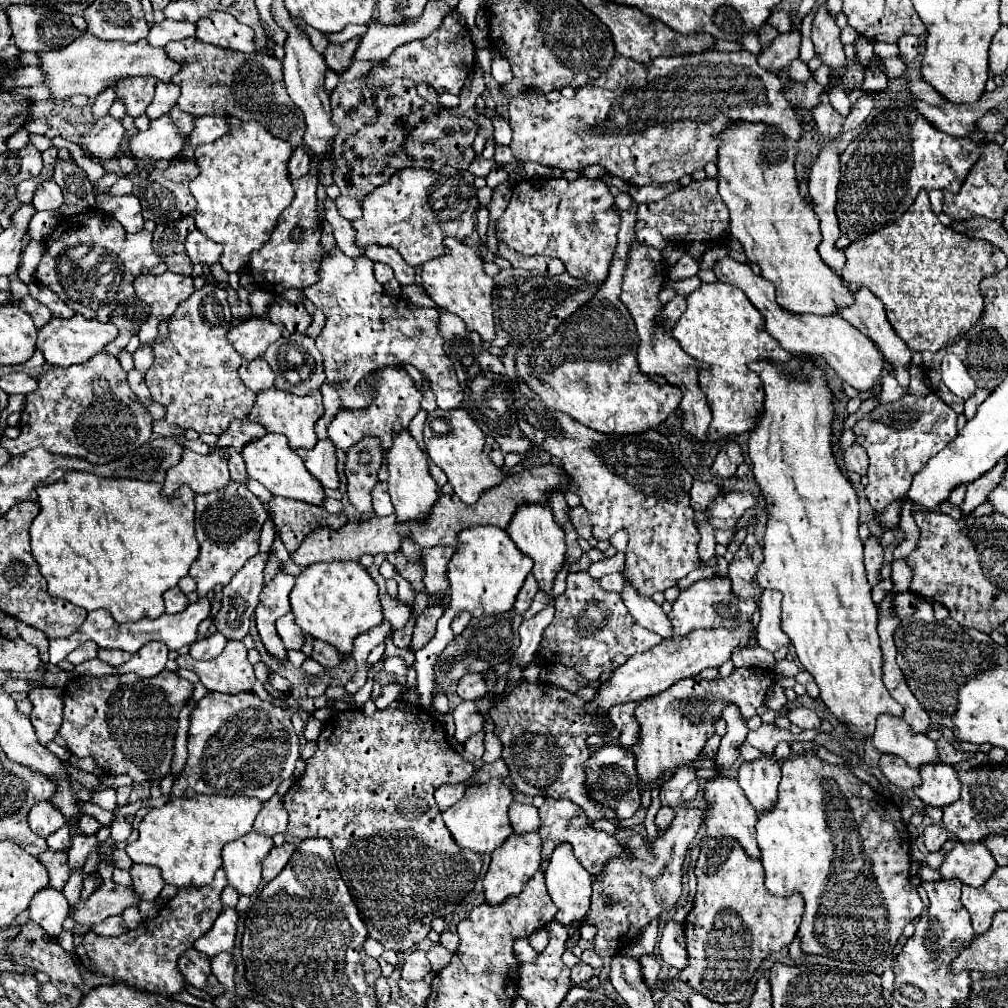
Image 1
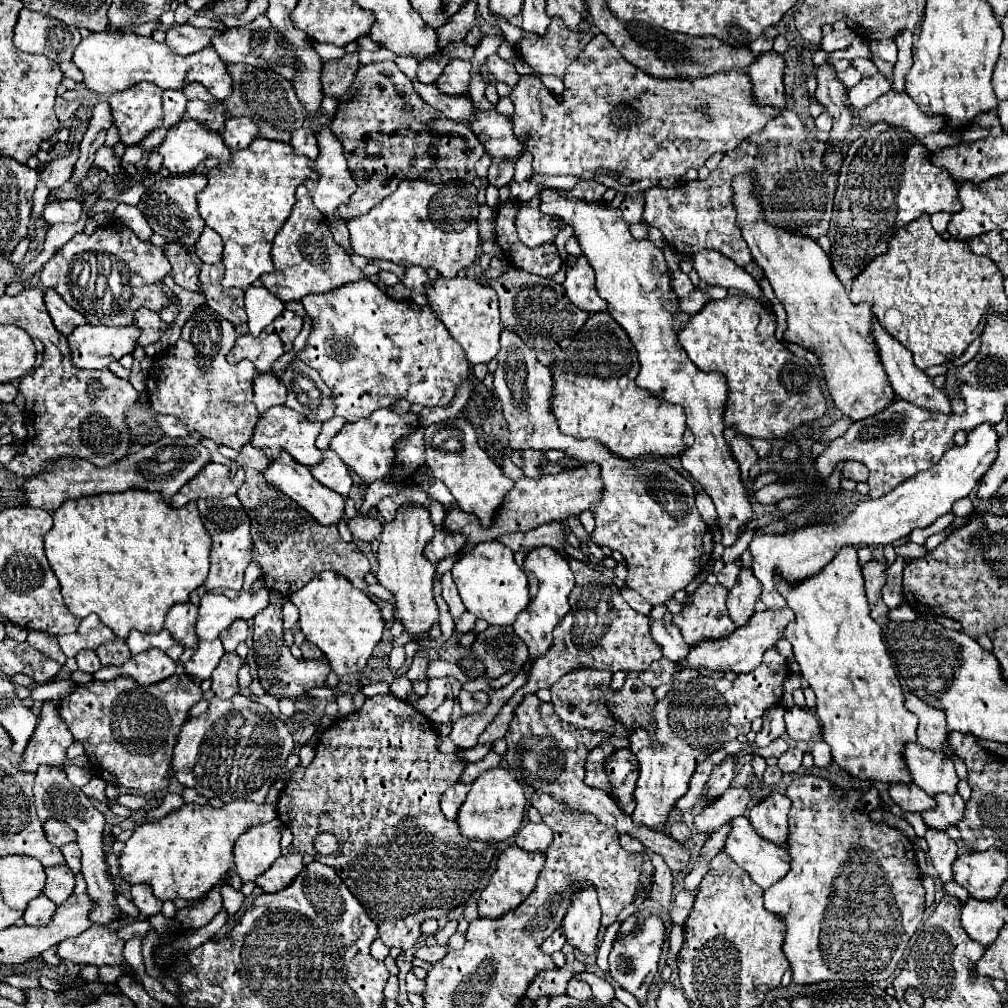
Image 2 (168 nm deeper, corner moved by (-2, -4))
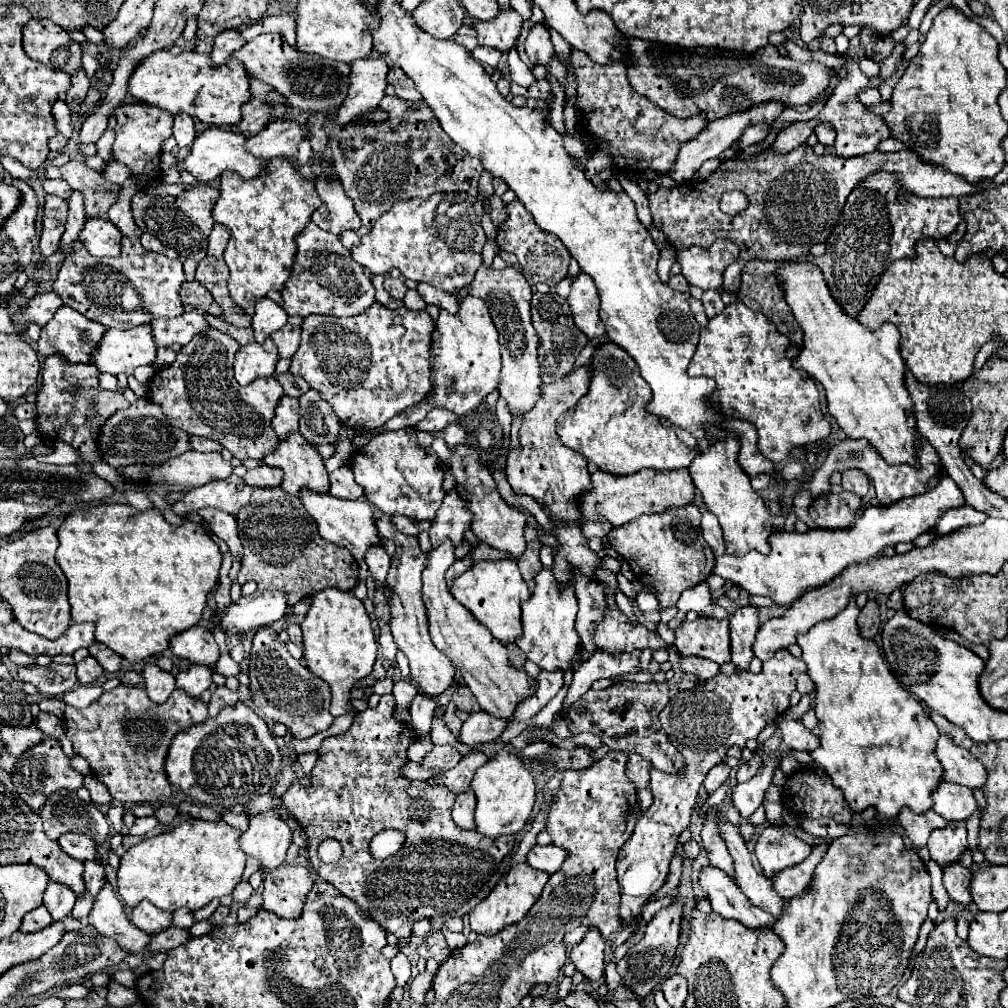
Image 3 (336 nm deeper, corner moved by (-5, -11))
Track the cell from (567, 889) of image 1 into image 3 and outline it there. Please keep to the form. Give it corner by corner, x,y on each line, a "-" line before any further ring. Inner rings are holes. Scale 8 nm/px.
590,928
584,940
570,950
570,962
582,972
590,982
596,982
604,974
604,938
598,928

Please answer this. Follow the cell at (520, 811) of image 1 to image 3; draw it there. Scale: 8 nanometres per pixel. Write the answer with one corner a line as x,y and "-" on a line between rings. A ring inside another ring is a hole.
548,844
548,846
532,846
532,850
526,856
526,862
536,868
536,870
544,870
548,874
554,874
562,862
566,858
566,852
562,848
558,848
556,844

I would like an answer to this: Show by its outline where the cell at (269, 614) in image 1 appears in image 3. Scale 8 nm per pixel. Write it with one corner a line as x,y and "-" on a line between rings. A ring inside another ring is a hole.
264,626
254,636
254,646
250,652
250,690
252,700
260,708
262,716
270,722
282,722
296,738
310,738
332,724
330,708
330,686
314,676
306,664
294,660
286,644
280,642
278,632

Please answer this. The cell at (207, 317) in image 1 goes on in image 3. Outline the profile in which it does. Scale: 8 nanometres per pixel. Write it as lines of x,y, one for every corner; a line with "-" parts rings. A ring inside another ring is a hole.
210,326
202,330
182,346
174,364
154,374
148,386
148,396
162,408
174,428
184,428
188,434
216,440
238,460
262,460
278,444
270,420
272,408
276,408
276,400
280,400
284,392
274,376
258,378
248,386
240,386
232,374
234,352
238,348
240,344
218,328

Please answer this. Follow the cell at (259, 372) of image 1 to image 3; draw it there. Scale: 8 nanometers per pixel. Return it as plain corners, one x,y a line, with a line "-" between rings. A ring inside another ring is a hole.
282,396
278,406
274,408
274,418
272,418
272,428
274,432
284,438
288,436
288,432
298,430
298,398
290,398
290,396

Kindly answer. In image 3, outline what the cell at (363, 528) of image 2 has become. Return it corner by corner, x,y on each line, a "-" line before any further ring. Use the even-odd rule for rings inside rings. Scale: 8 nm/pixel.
372,544
366,552
366,564
370,568
370,574
376,580
376,586
386,582
386,572
390,568
390,556
382,544

